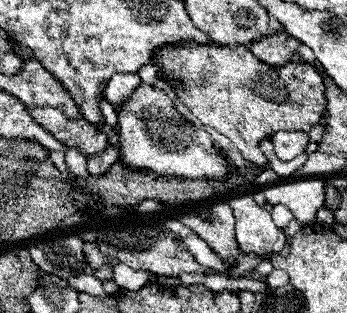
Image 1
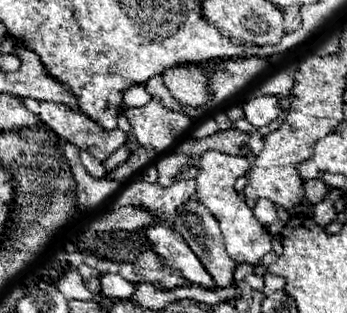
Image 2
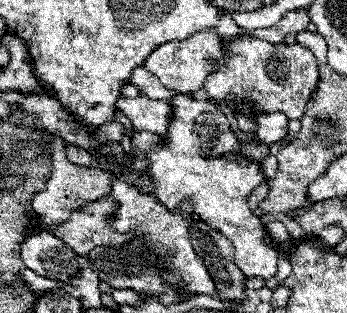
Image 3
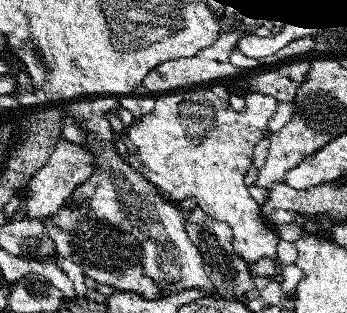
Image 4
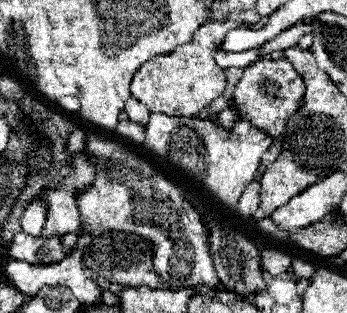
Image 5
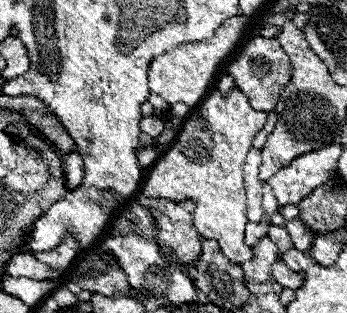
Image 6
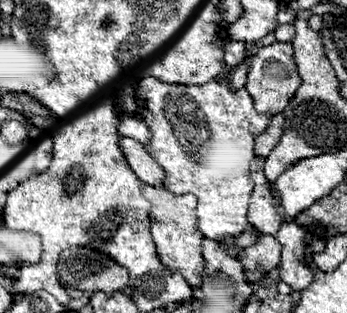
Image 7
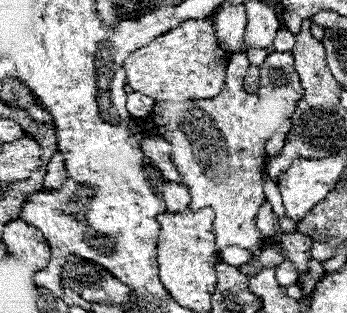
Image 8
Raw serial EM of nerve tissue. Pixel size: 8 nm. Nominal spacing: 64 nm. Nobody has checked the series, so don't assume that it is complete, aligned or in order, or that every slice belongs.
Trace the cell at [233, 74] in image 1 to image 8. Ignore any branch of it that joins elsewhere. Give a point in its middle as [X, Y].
[279, 87]

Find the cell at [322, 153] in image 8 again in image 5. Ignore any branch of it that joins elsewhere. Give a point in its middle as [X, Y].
[318, 139]

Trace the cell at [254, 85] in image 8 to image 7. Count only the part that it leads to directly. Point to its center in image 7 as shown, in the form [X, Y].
[240, 76]

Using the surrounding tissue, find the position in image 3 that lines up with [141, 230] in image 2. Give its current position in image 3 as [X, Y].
[154, 242]

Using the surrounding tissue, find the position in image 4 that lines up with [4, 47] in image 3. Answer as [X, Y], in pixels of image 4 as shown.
[6, 63]

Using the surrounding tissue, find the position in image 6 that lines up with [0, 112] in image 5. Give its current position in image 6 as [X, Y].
[0, 132]

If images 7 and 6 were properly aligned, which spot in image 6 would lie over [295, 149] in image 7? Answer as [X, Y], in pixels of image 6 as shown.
[284, 145]

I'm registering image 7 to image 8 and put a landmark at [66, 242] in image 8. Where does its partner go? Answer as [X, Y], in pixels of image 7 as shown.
[55, 239]

